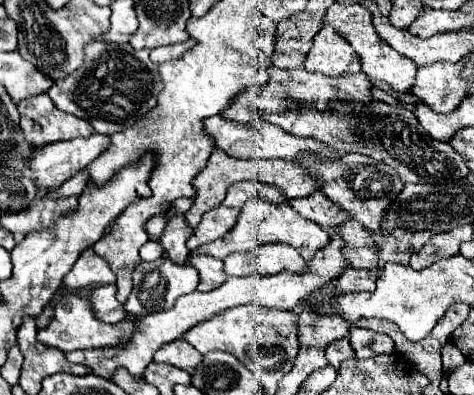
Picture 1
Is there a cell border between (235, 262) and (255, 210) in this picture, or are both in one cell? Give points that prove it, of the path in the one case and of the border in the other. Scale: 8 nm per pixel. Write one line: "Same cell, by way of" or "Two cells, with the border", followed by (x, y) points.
Two cells, with the border (223, 260), (230, 253), (247, 253), (262, 245), (285, 243), (297, 249), (298, 253), (307, 262)

